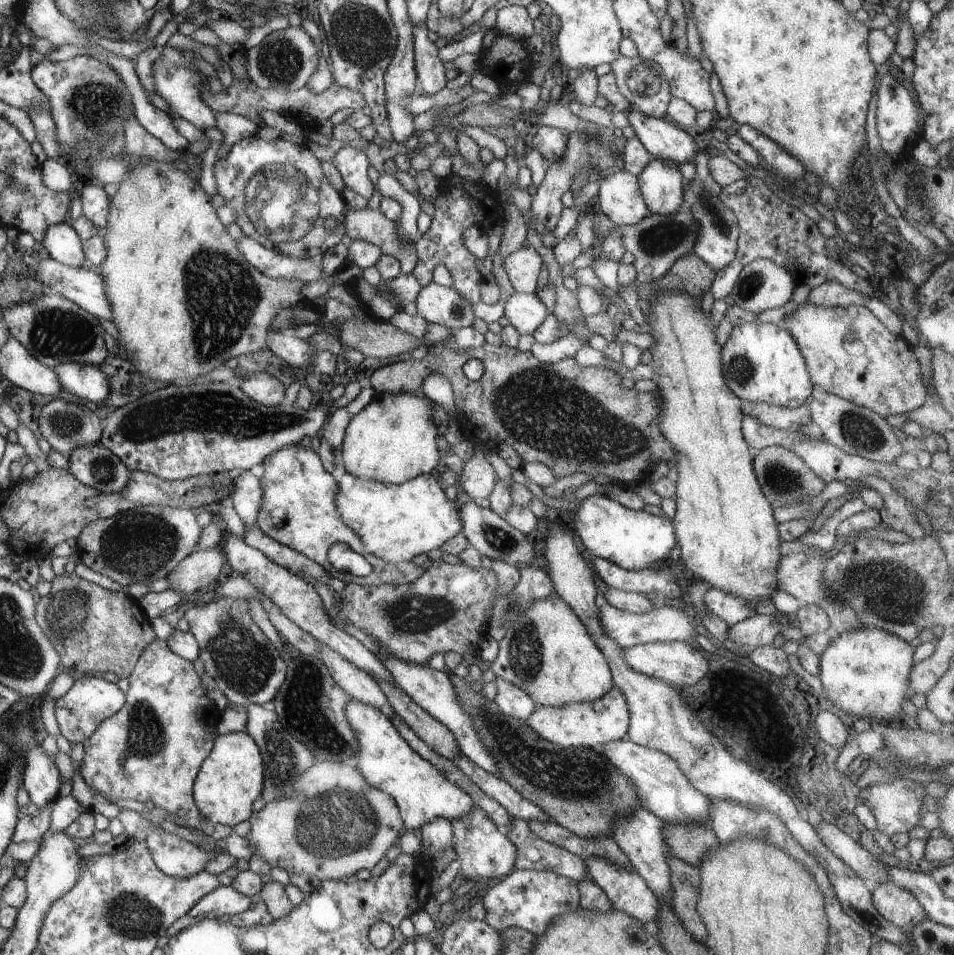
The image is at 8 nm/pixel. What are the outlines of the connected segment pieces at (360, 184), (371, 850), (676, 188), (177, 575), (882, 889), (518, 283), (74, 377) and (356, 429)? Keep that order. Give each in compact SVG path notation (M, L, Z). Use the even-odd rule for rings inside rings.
M341 148L332 161L338 169L345 186L368 200L374 194L374 185L368 178L370 162L364 151L352 148Z
M317 760L308 770L305 770L296 780L297 782L297 792L294 797L281 798L280 800L271 802L270 804L265 804L265 806L259 810L254 811L249 818L249 824L251 825L251 830L247 833L246 837L253 850L253 855L260 856L262 860L266 860L273 867L280 866L286 872L290 873L308 873L316 875L321 882L324 879L341 879L344 877L349 877L350 875L355 875L358 870L364 870L364 868L371 869L373 866L378 864L379 860L385 857L386 850L392 845L397 844L397 840L402 836L407 830L404 826L404 821L401 817L401 812L395 803L395 800L391 796L387 796L385 792L370 786L367 781L364 780L360 771L350 762L334 762L334 761L319 761Z
M653 156L639 174L639 185L652 214L670 216L684 208L685 182L675 160Z
M218 547L190 552L165 578L170 582L170 589L180 592L181 596L190 596L222 580L226 573L225 554Z
M890 881L877 884L871 893L874 908L898 928L910 930L926 918L925 910L918 899Z
M532 245L516 249L505 258L503 267L510 284L518 293L534 294L537 292L536 280L543 268L543 262Z
M69 362L59 364L53 367L52 370L57 373L59 381L61 382L61 388L75 396L77 395L81 399L89 402L100 402L111 394L110 382L97 366Z
M412 391L384 393L376 395L363 410L354 415L345 428L342 456L346 471L361 479L375 480L383 483L399 485L408 482L421 474L436 473L441 468L441 453L436 447L436 438L441 433L433 419L435 403L426 395Z

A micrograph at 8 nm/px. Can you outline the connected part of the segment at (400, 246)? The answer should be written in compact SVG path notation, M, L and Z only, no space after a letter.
M347 207L345 217L340 220L345 226L344 242L366 241L382 249L383 254L394 255L401 264L401 272L412 272L417 261L415 244L410 246L398 240L394 222L378 209Z

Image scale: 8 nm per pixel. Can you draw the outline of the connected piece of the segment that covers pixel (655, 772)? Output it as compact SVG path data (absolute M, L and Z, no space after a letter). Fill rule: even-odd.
M627 738L608 741L597 750L633 784L641 806L647 808L664 822L700 821L709 824L711 821L708 797L692 786L676 761L673 761L667 754L637 745Z

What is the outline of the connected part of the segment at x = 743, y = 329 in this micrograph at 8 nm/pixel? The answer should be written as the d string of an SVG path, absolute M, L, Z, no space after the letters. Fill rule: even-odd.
M754 320L733 326L729 339L722 347L721 361L724 380L730 390L744 403L768 403L777 407L795 409L803 405L814 391L805 358L796 341L789 331L778 324Z

